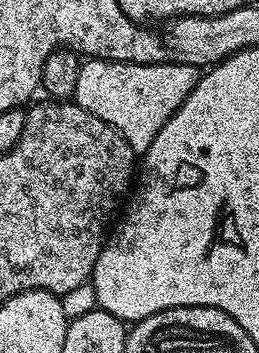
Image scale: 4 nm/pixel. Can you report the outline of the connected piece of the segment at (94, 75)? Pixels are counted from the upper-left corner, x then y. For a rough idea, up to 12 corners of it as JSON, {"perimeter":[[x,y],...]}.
{"perimeter":[[81,61],[74,101],[137,156],[196,86],[177,62]]}

